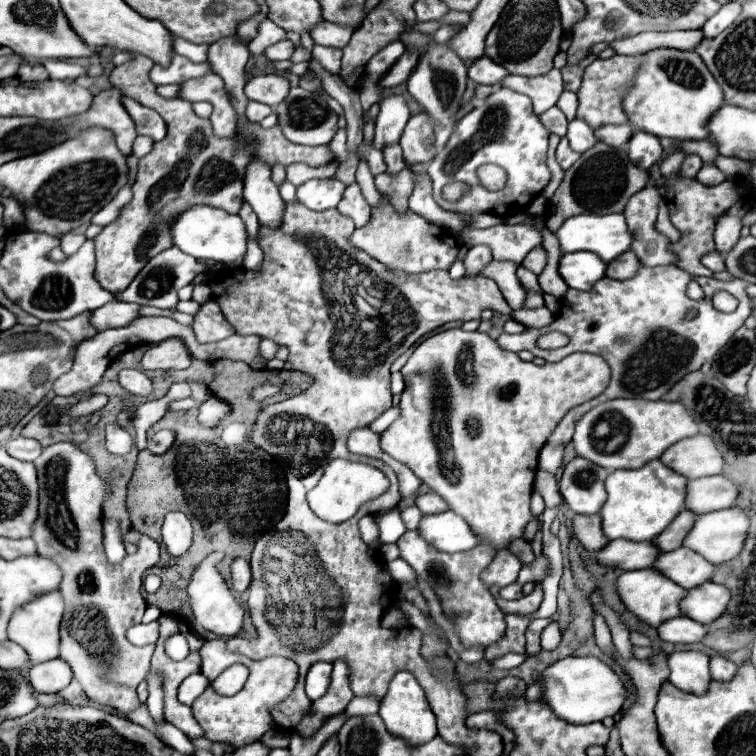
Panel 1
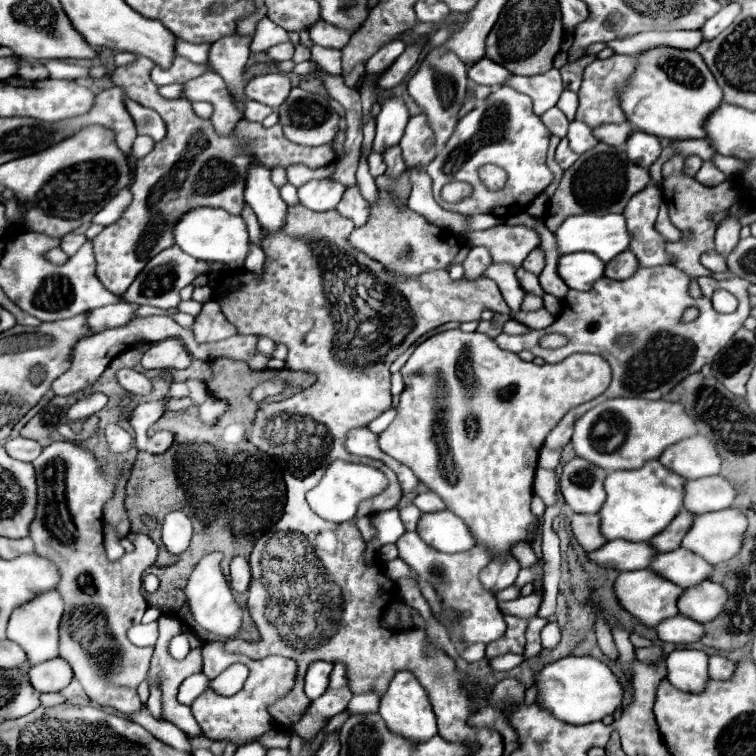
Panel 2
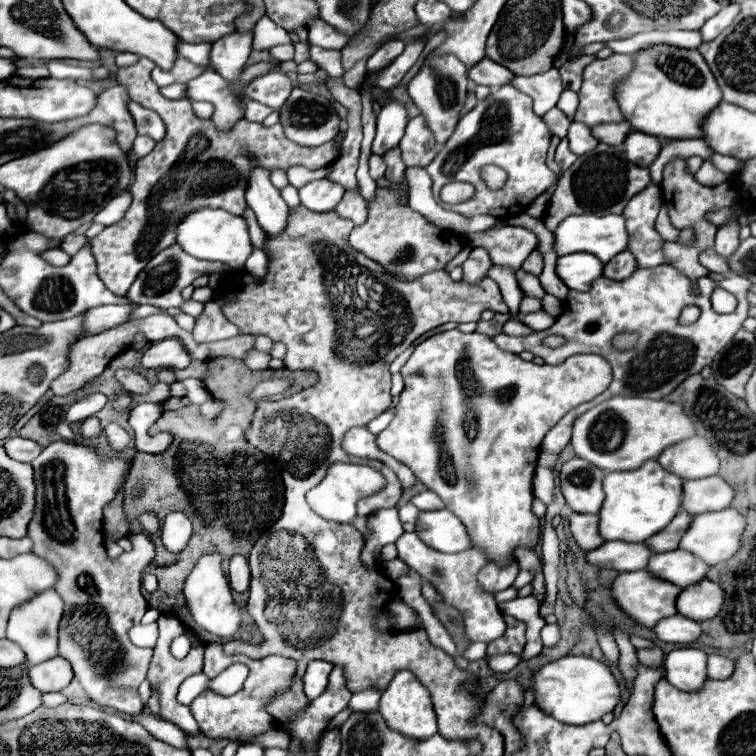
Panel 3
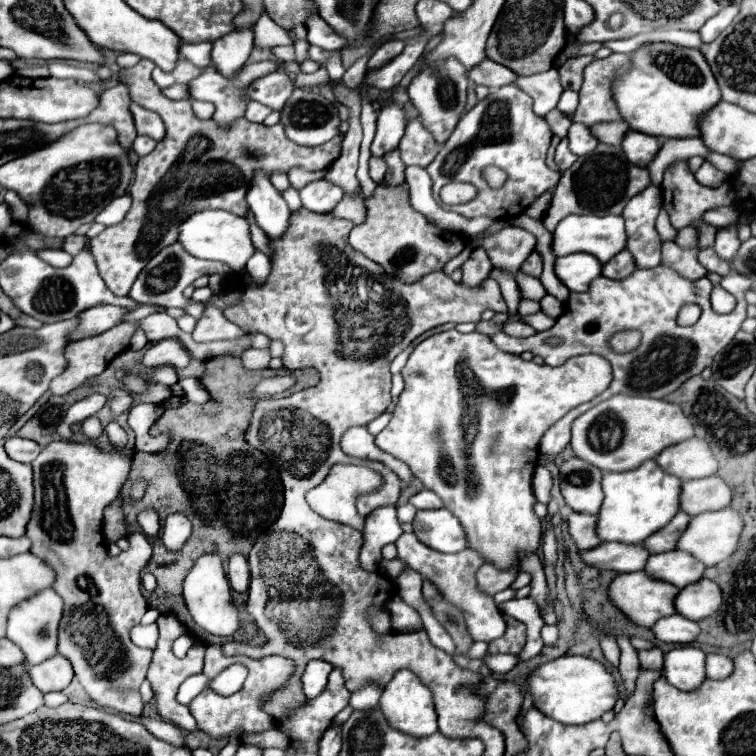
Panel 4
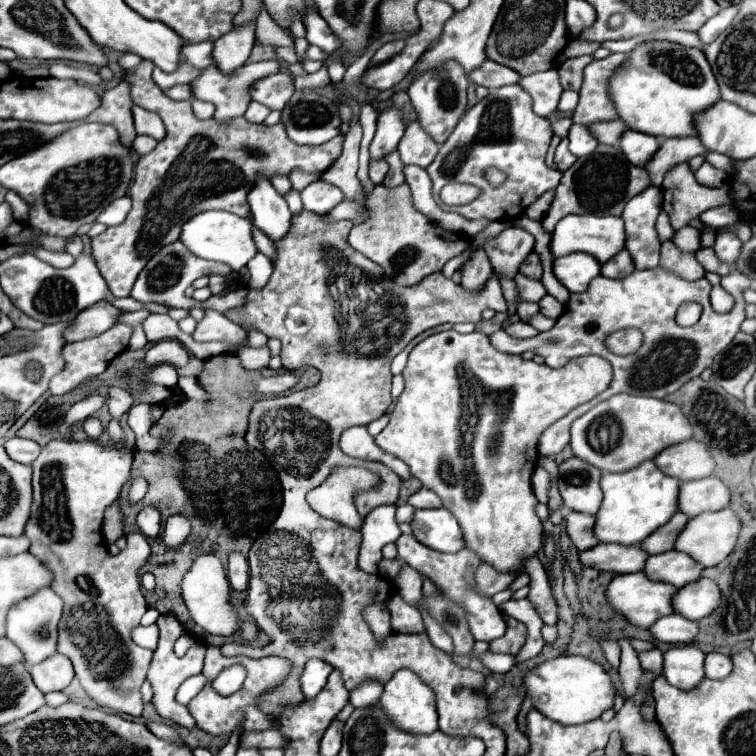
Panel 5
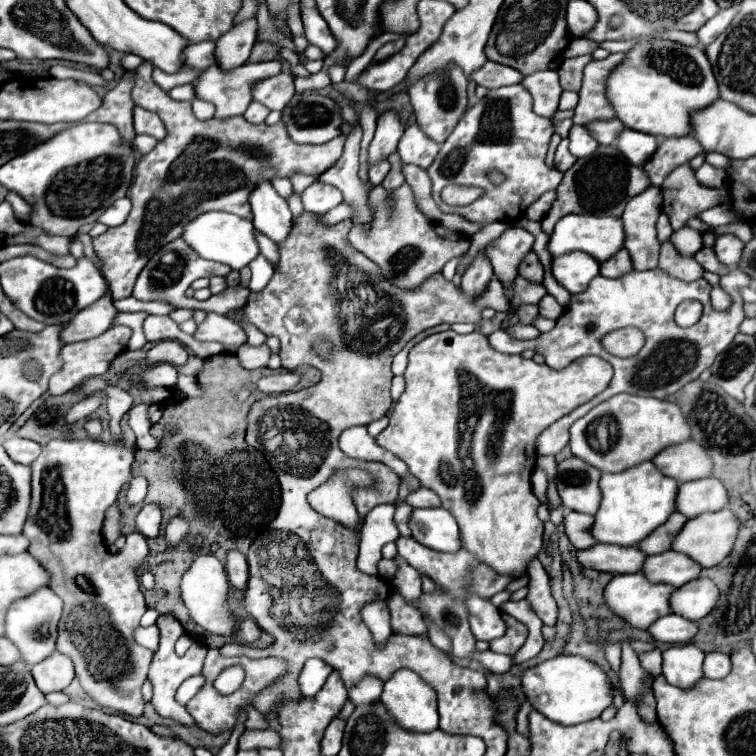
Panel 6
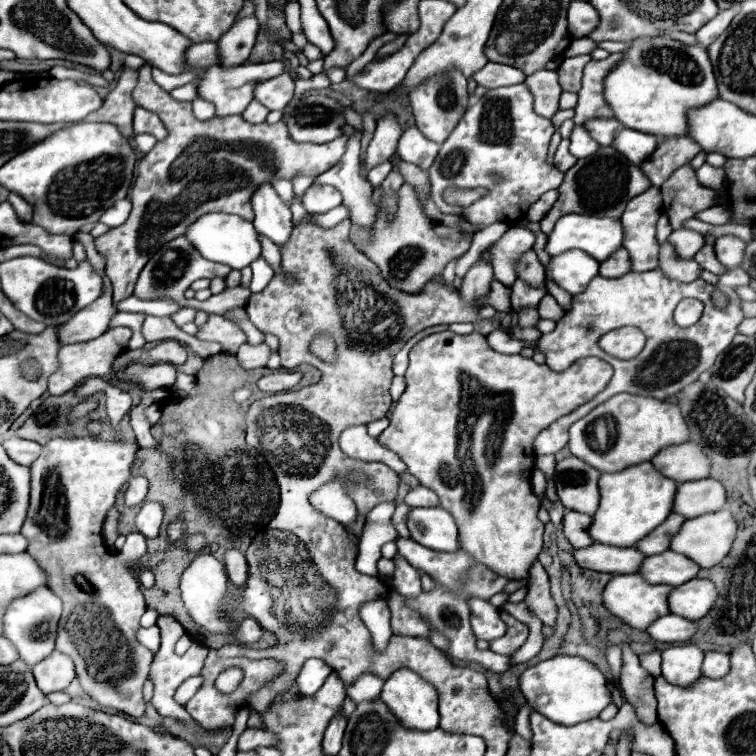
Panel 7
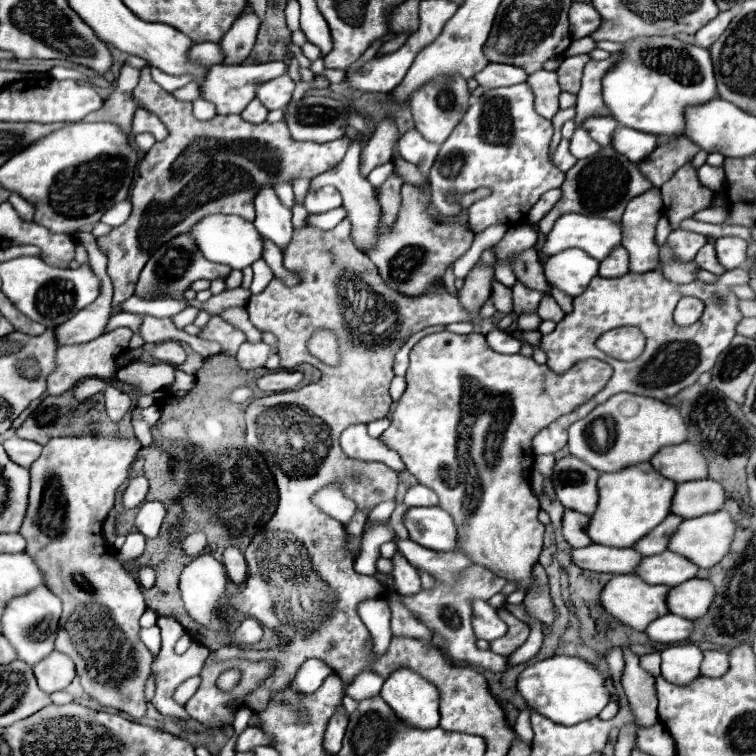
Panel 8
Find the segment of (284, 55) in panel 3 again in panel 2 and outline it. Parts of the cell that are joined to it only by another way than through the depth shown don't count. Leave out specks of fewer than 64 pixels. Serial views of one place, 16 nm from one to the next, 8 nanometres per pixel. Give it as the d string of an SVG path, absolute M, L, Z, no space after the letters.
M282 42L282 44L270 46L266 50L266 54L268 54L270 60L290 60L292 54L294 54L294 44L292 42Z

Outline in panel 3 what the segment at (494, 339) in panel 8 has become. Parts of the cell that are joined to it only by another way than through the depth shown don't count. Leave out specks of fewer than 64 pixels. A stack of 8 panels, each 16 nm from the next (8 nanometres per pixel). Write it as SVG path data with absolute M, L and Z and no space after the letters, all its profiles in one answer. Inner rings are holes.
M656 266L656 268L638 268L626 280L610 280L598 278L588 292L568 292L564 302L564 312L556 318L556 322L540 332L532 332L528 336L508 336L498 334L494 342L498 348L506 352L520 354L522 350L530 350L534 356L544 358L548 364L560 364L572 354L600 354L612 366L614 378L612 384L604 394L570 410L558 424L548 432L541 444L541 450L561 452L572 436L572 422L582 416L586 410L594 408L596 404L612 398L612 396L644 396L644 398L664 398L672 392L684 378L690 374L698 374L706 364L712 364L714 356L728 348L732 336L742 328L742 322L748 318L748 300L746 292L750 282L742 276L730 274L722 282L714 282L712 278L698 280L700 296L690 294L690 282L682 272L676 272L672 266ZM720 286L732 292L738 300L738 308L732 314L718 314L712 310L710 296L714 288ZM684 306L698 306L700 318L694 324L680 324L680 312ZM620 332L636 332L638 346L630 350L616 350L612 346L612 338ZM548 334L560 334L566 338L566 344L560 348L546 348L542 346L542 338Z

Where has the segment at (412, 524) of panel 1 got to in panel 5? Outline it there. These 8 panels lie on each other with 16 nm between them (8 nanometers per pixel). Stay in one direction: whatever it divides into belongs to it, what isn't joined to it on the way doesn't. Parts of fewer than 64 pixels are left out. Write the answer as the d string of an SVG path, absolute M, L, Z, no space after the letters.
M402 504L402 506L398 506L398 514L396 514L396 518L398 518L398 524L400 524L400 528L402 528L404 534L410 534L410 532L412 532L410 522L412 522L414 512L416 512L416 508L412 508L410 504Z

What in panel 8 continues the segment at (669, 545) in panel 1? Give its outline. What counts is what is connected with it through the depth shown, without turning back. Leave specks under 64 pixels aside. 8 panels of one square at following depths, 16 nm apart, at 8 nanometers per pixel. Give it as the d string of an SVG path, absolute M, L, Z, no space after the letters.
M670 514L668 520L664 520L664 524L660 524L660 528L654 528L644 540L640 540L638 546L634 546L642 556L652 556L652 554L660 554L668 548L668 540L670 536L678 530L680 522L684 518L678 514Z

